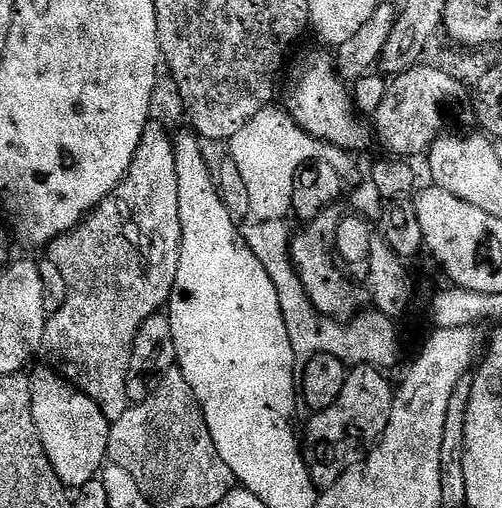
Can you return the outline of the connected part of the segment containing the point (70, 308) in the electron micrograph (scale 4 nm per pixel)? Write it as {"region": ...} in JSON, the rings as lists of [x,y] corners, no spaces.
{"region":[[[151,121],[145,126],[145,132],[141,134],[141,140],[137,146],[137,152],[133,154],[133,160],[129,165],[129,171],[125,178],[111,192],[103,202],[97,204],[89,212],[87,218],[78,223],[72,231],[66,231],[64,235],[58,235],[52,243],[48,244],[49,259],[57,266],[57,271],[61,274],[61,279],[69,283],[69,292],[65,295],[65,304],[57,312],[48,316],[45,325],[45,338],[43,340],[44,354],[49,354],[52,366],[58,375],[73,386],[79,388],[84,395],[91,397],[99,405],[99,409],[110,421],[123,417],[123,413],[130,407],[127,397],[127,377],[129,376],[129,366],[131,365],[131,353],[133,352],[133,342],[139,333],[139,329],[151,316],[158,314],[168,304],[169,295],[173,292],[173,278],[177,272],[177,262],[181,252],[181,222],[179,221],[179,185],[177,184],[177,157],[178,152],[173,151],[173,143],[169,140],[169,135],[165,132],[165,127],[157,121]]]}

